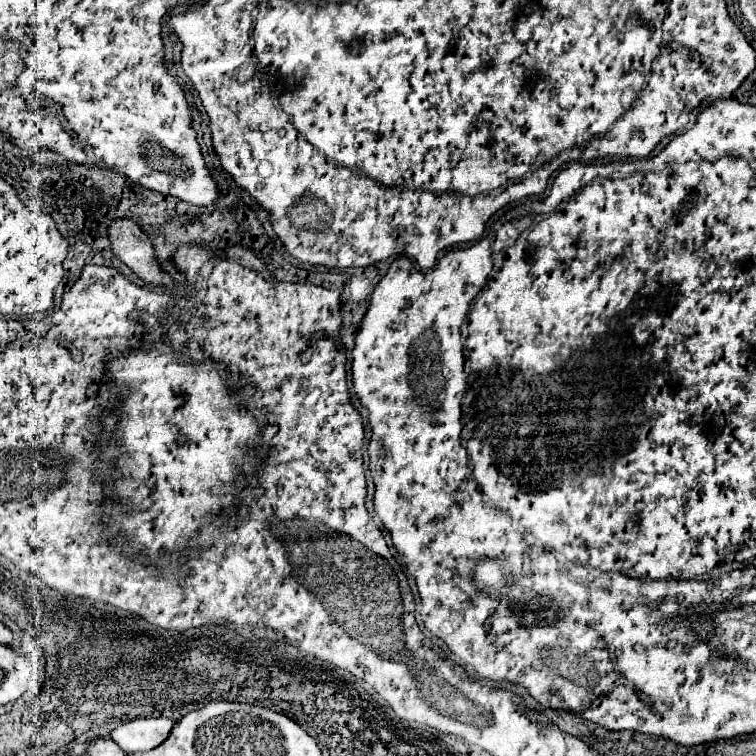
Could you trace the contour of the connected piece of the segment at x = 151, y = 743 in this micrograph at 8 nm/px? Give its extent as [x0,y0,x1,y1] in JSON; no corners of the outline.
[111,718,175,754]

